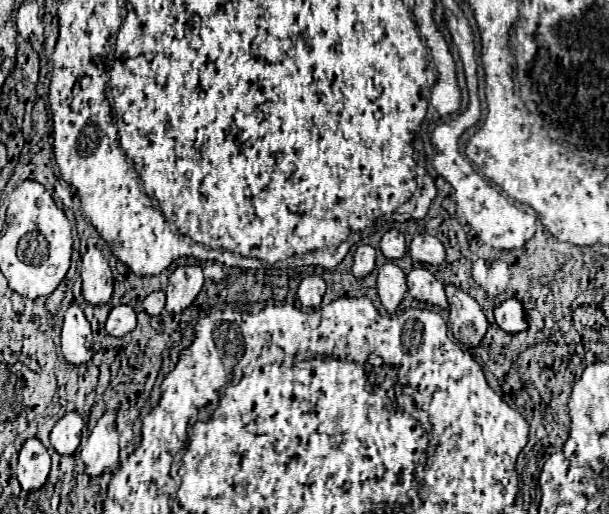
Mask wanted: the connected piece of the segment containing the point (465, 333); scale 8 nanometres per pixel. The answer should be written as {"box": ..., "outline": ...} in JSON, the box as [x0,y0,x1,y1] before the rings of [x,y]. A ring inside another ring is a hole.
{"box":[446,284,488,346],"outline":[[[446,284],[446,296],[448,296],[448,312],[450,312],[450,324],[452,334],[456,340],[476,346],[488,328],[488,320],[478,306],[478,302],[456,288],[454,284]]]}

